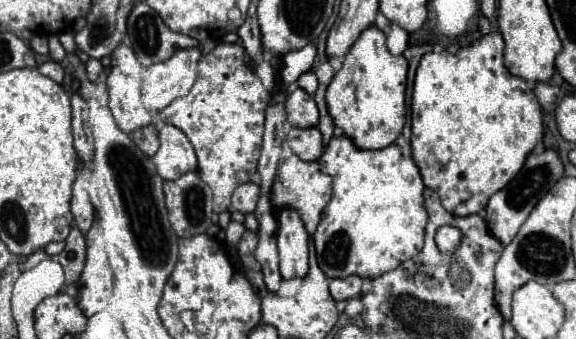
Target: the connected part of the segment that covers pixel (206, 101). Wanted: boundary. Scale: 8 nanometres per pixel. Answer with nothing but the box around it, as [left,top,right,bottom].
[159,44,271,214]

